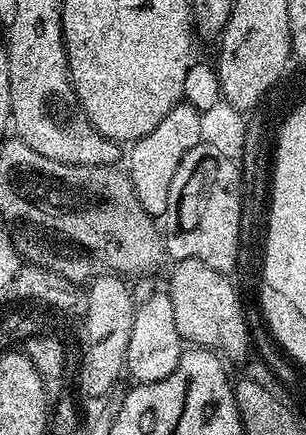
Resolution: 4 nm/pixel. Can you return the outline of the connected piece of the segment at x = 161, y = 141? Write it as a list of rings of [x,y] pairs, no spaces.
[[[179,103],[168,111],[168,115],[164,115],[164,120],[151,133],[133,142],[128,176],[144,211],[148,211],[150,217],[161,218],[161,213],[170,209],[168,191],[172,187],[172,175],[176,175],[184,155],[188,155],[192,147],[203,144],[200,125],[201,113],[198,109]]]

